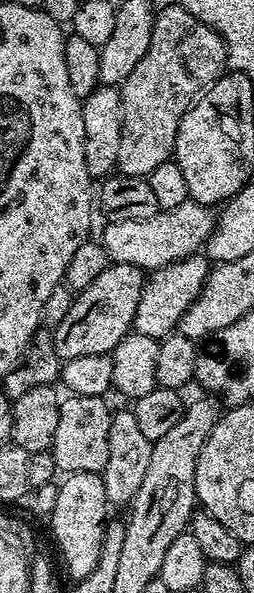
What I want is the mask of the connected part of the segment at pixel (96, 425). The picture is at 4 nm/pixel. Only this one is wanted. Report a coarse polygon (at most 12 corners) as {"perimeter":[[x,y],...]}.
{"perimeter":[[106,397],[60,401],[50,448],[56,471],[102,474]]}

